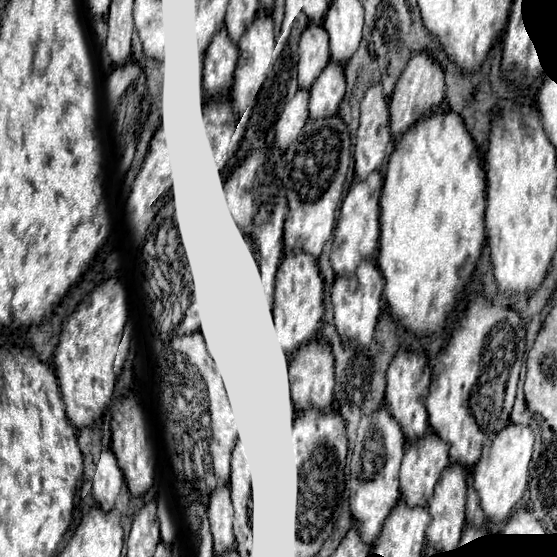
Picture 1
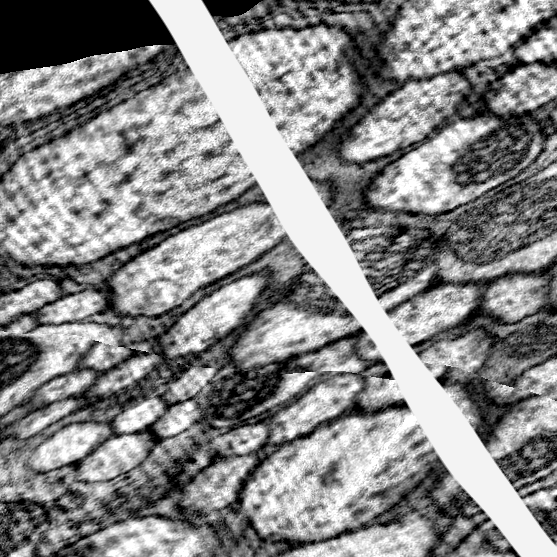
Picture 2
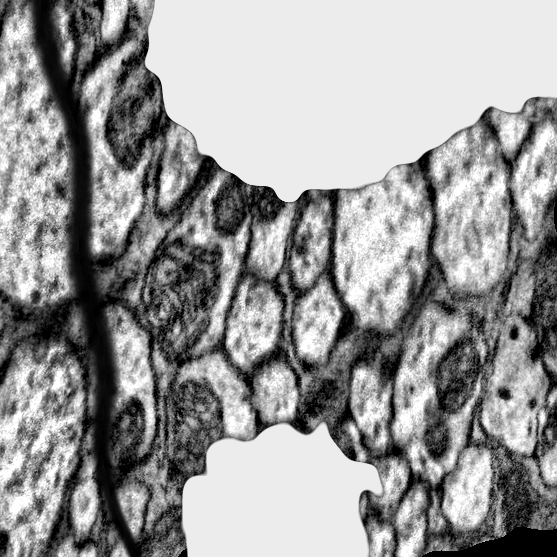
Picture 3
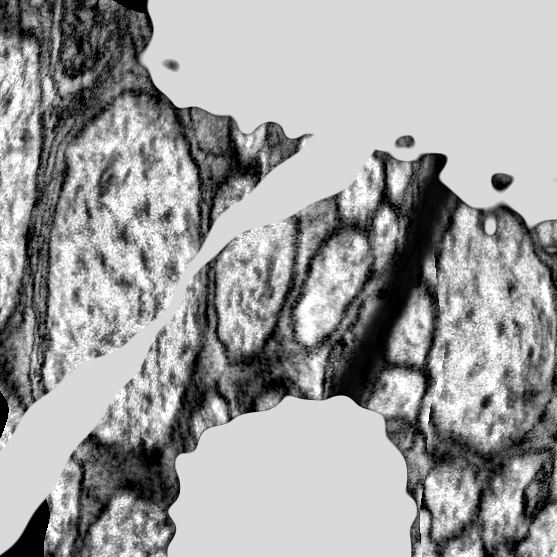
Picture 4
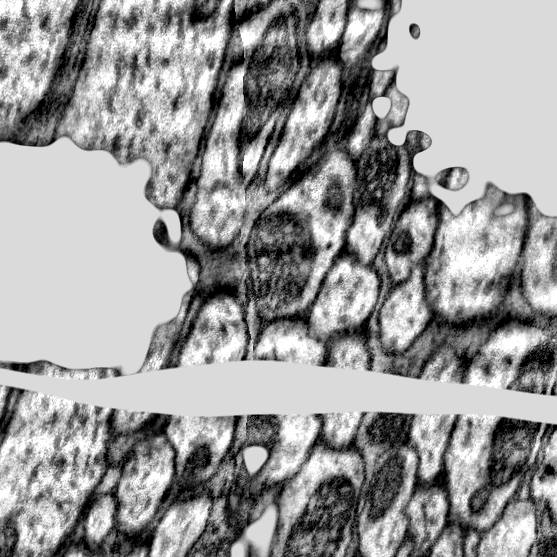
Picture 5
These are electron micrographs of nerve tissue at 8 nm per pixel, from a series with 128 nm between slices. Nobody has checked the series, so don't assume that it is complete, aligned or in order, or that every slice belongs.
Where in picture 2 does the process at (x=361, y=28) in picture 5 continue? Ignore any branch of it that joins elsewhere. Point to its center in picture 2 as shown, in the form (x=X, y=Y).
(x=107, y=385)

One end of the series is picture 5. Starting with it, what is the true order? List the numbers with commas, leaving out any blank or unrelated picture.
5, 3, 1, 2, 4

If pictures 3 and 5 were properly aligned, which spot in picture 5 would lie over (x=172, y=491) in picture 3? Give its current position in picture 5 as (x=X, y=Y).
(x=222, y=532)

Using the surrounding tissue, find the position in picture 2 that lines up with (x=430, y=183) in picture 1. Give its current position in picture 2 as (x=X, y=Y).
(x=285, y=485)

